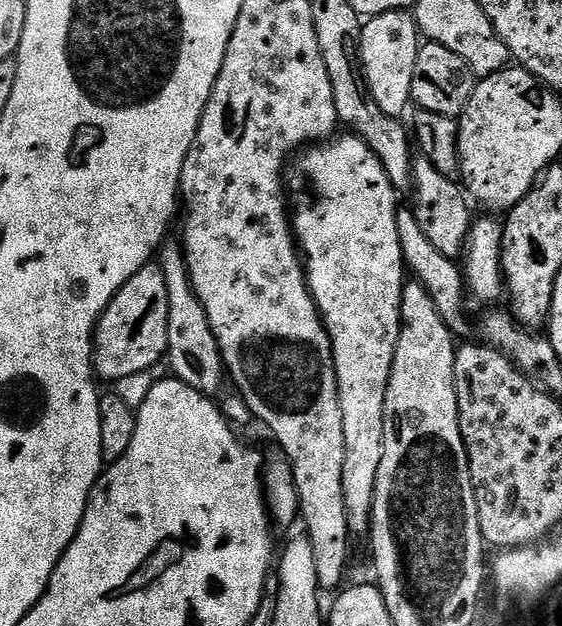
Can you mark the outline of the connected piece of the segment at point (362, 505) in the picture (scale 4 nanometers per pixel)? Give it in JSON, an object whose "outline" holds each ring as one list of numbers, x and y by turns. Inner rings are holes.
{"outline":[[352,133,337,138,306,146,286,166,283,183,291,200,291,226,303,256,309,292,313,294,333,346,339,409,343,409,343,501,347,501,349,530,354,536,365,537,373,513,379,461,383,461,387,385,391,381,391,365,401,332,401,291,407,282,407,268,399,245,397,188,389,180,379,157,371,153,362,139]]}

